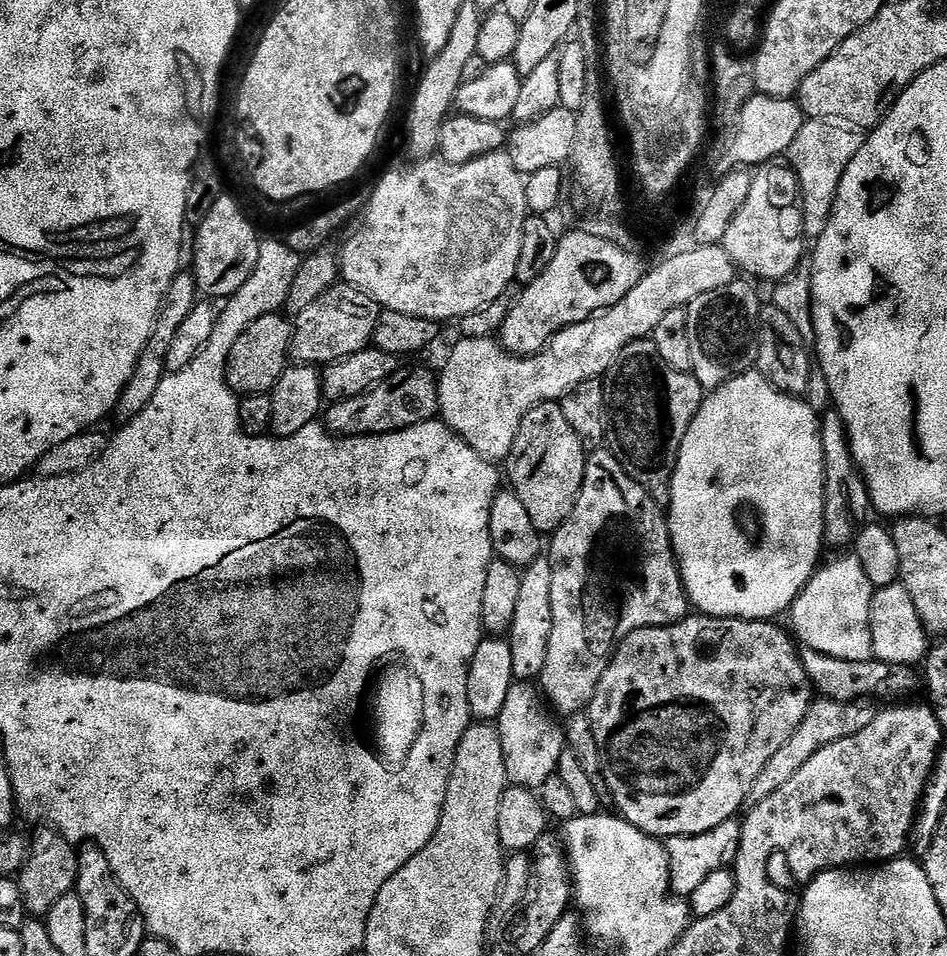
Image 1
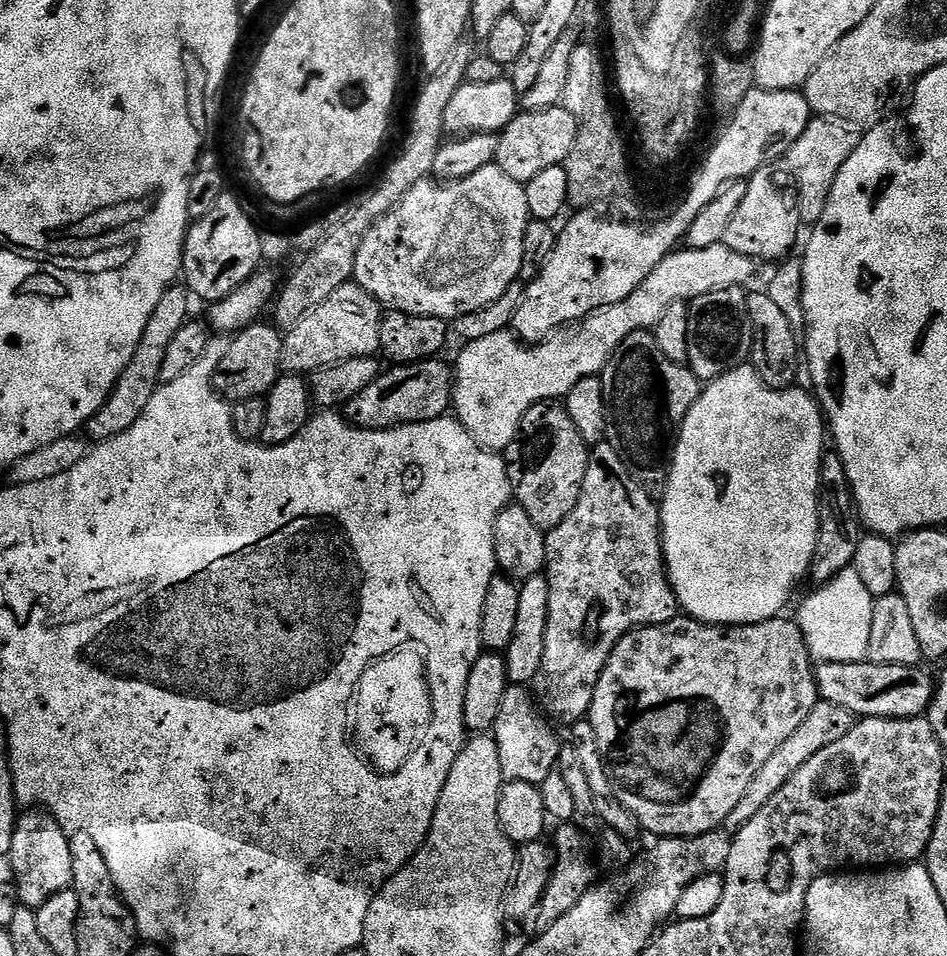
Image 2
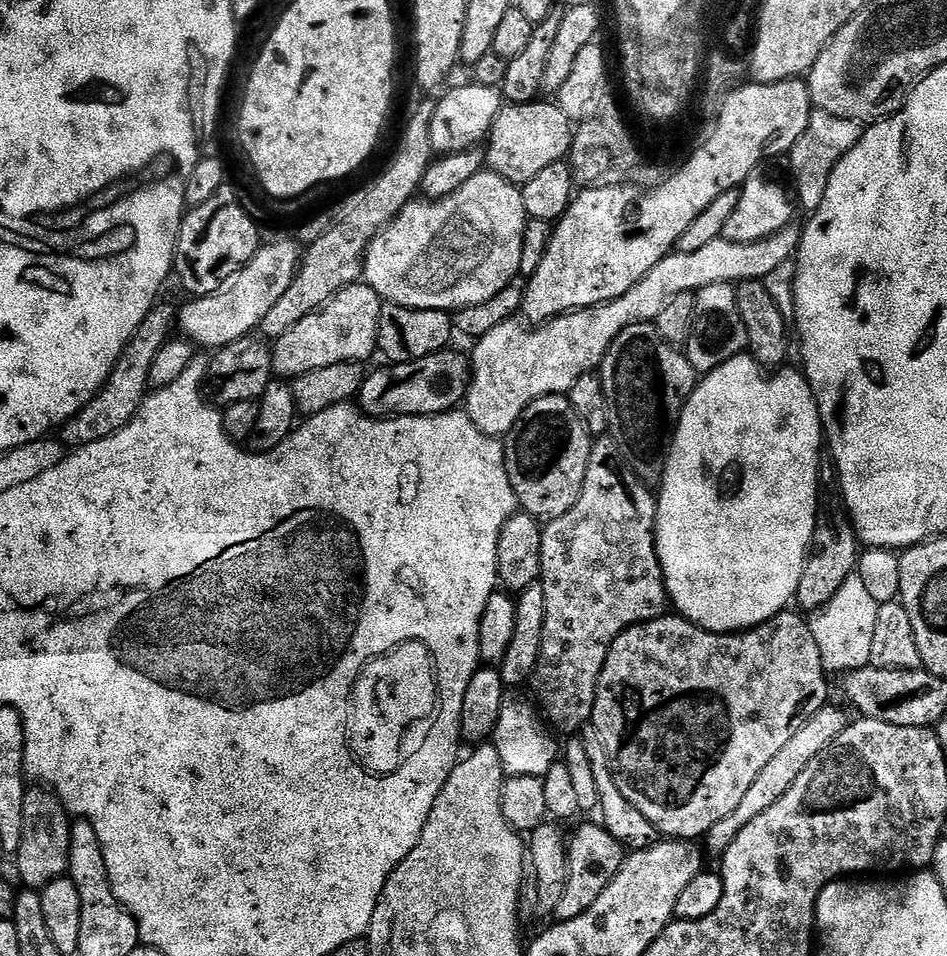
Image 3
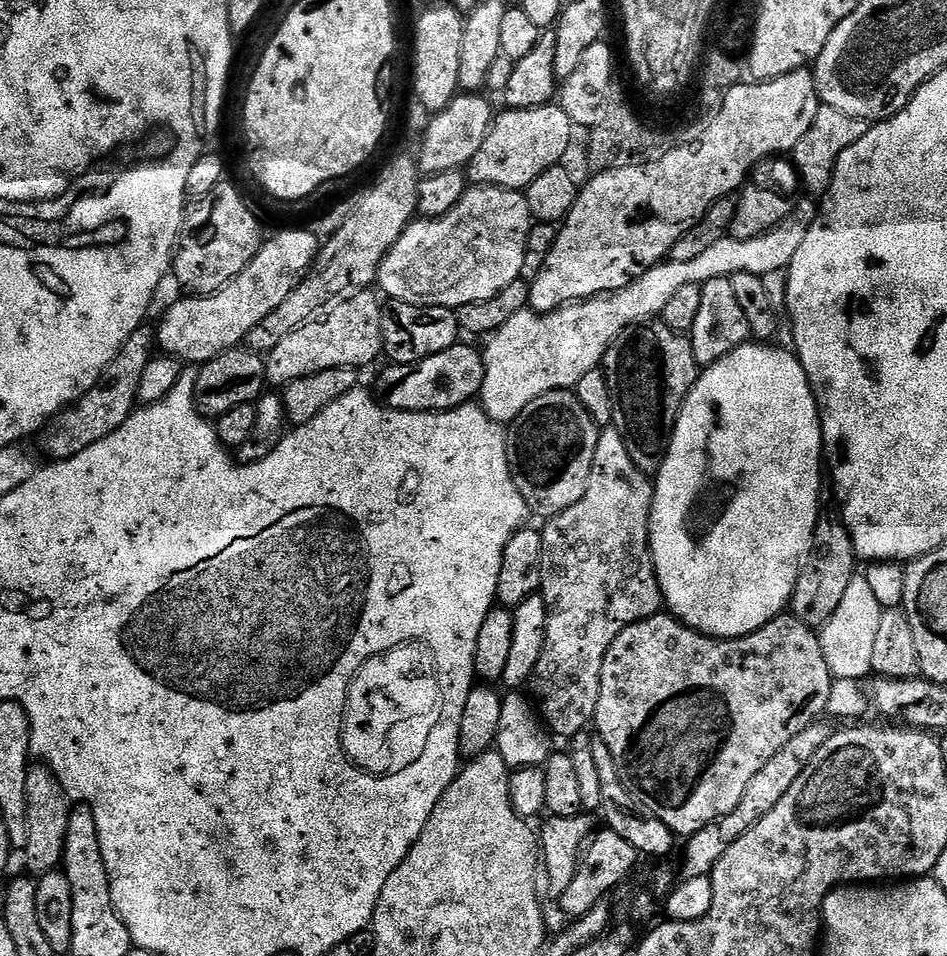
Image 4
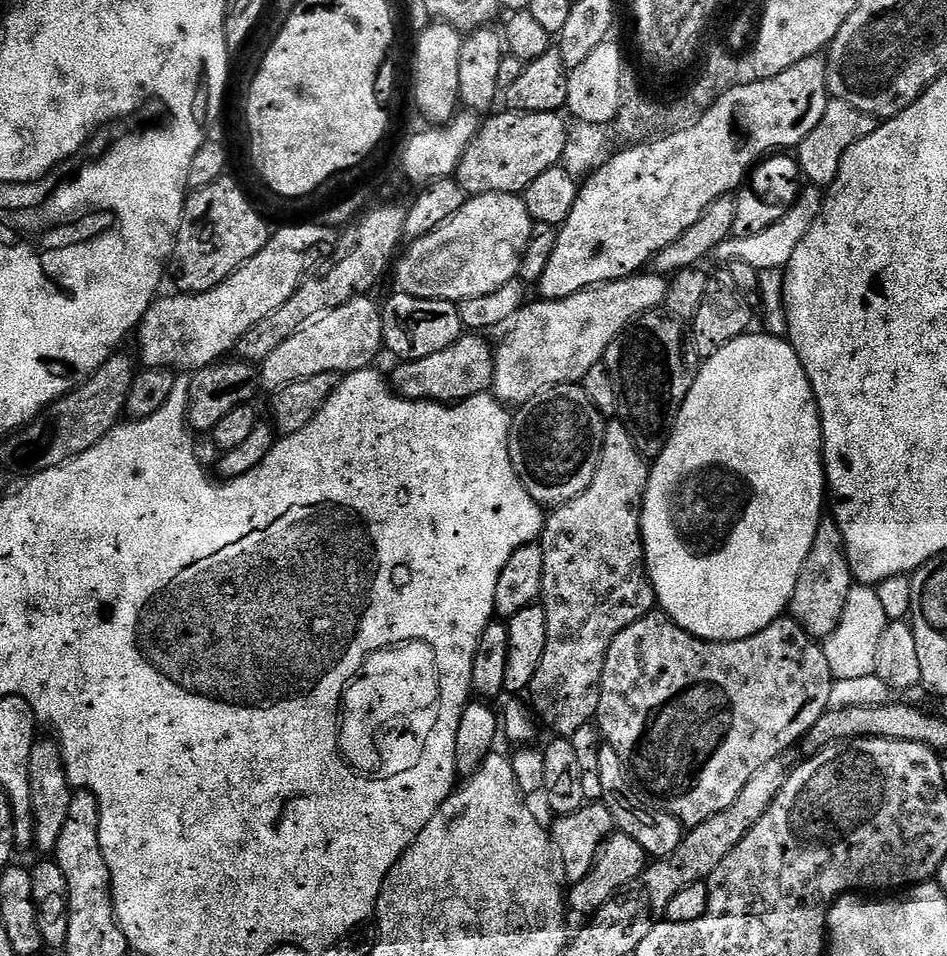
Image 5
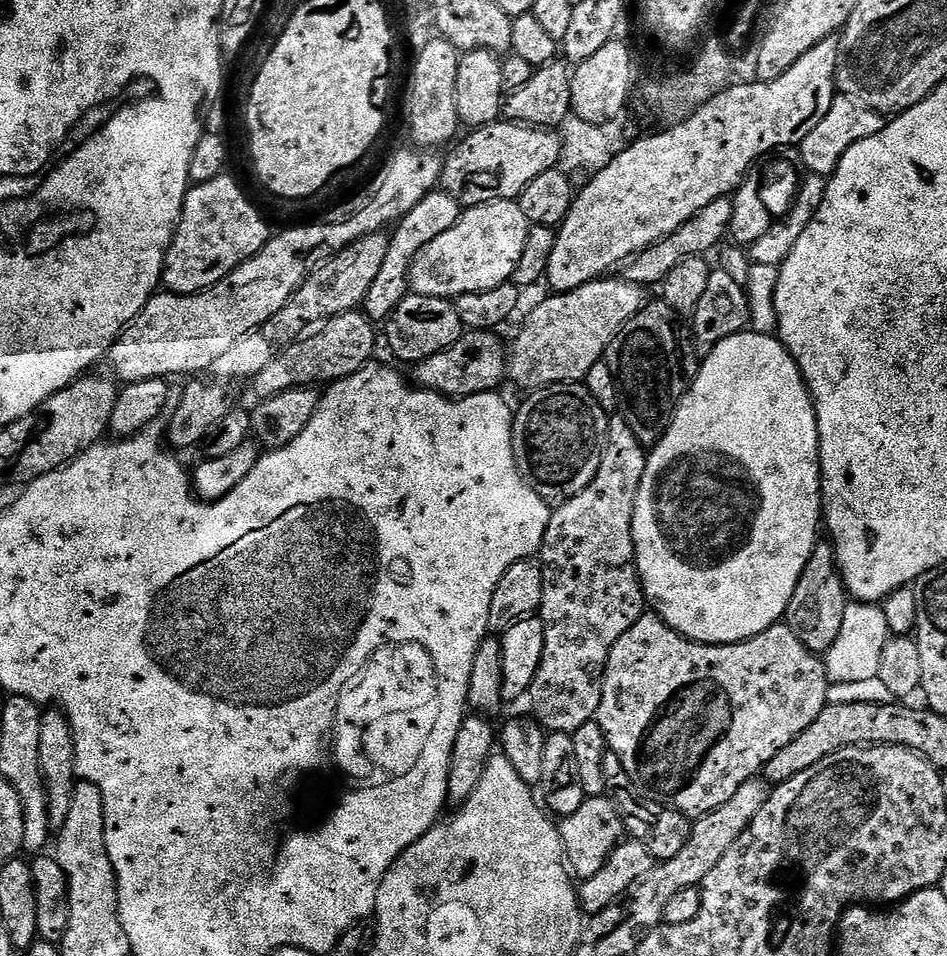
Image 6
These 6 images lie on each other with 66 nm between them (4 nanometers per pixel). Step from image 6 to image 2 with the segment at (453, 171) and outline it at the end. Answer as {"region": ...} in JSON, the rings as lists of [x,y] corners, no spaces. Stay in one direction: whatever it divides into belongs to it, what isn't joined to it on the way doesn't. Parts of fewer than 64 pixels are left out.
{"region":[[[563,106],[541,112],[521,111],[499,133],[498,154],[494,163],[506,170],[510,178],[525,185],[530,178],[534,178],[534,174],[564,163],[570,150],[574,150],[577,127],[578,117]]]}

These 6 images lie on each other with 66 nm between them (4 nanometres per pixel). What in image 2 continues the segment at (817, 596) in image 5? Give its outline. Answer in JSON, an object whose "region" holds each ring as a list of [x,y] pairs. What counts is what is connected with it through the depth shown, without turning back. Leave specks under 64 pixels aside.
{"region":[[[835,450],[825,451],[820,463],[820,529],[818,530],[818,546],[814,550],[814,558],[810,569],[810,580],[813,580],[813,585],[828,584],[838,574],[842,574],[847,568],[852,567],[854,554],[858,554],[858,542],[861,535],[860,511],[856,509],[856,500],[852,497],[852,488],[848,485],[846,470],[842,466],[842,458]]]}

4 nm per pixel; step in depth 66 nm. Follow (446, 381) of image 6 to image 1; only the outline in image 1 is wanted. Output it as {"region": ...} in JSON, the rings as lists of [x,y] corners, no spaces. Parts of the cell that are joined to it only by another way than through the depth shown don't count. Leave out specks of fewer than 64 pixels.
{"region":[[[404,366],[393,376],[378,382],[378,386],[366,390],[366,394],[358,394],[358,398],[329,403],[322,423],[333,436],[381,436],[437,419],[439,411],[437,377],[424,368]]]}

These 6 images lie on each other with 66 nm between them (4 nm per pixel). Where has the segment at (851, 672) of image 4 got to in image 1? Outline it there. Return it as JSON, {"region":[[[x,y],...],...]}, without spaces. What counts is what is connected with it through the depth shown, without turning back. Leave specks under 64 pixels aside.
{"region":[[[856,555],[837,556],[840,556],[837,560],[829,564],[827,561],[817,568],[810,582],[798,594],[790,609],[791,631],[804,648],[830,654],[830,658],[846,658],[850,662],[871,660],[870,602],[874,589]]]}

